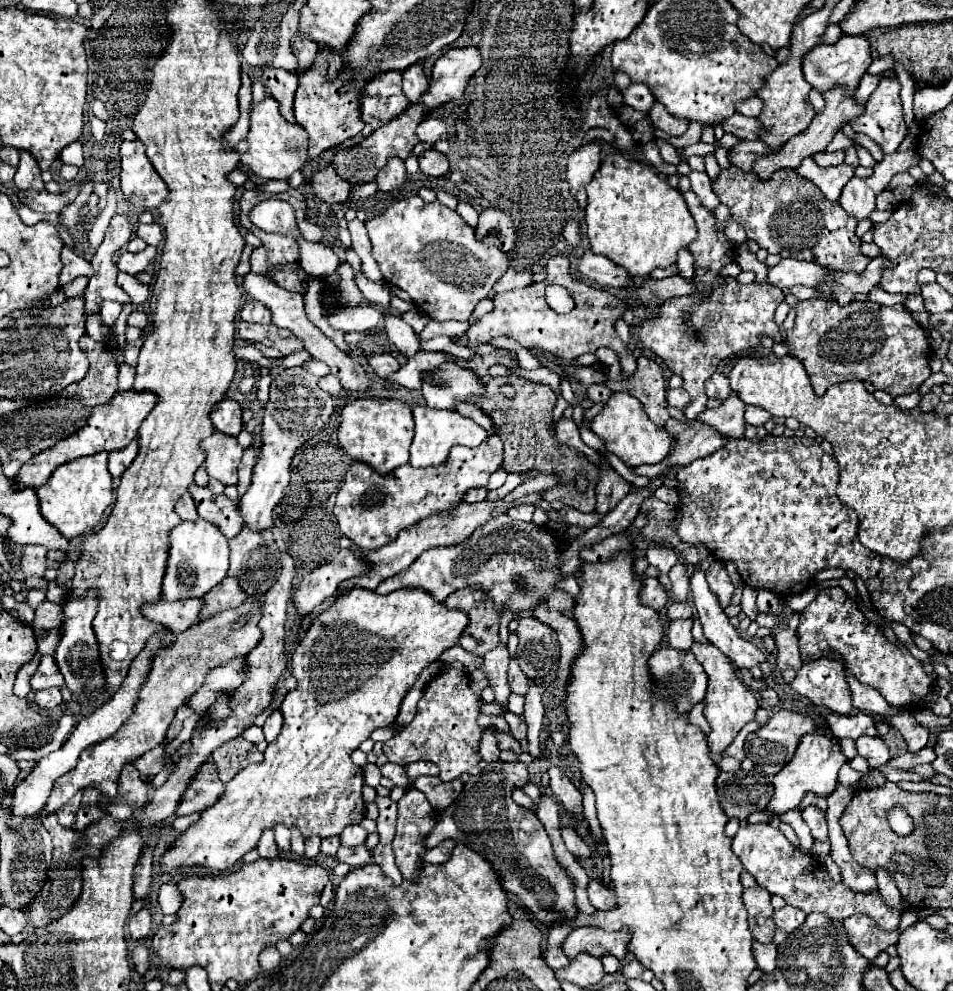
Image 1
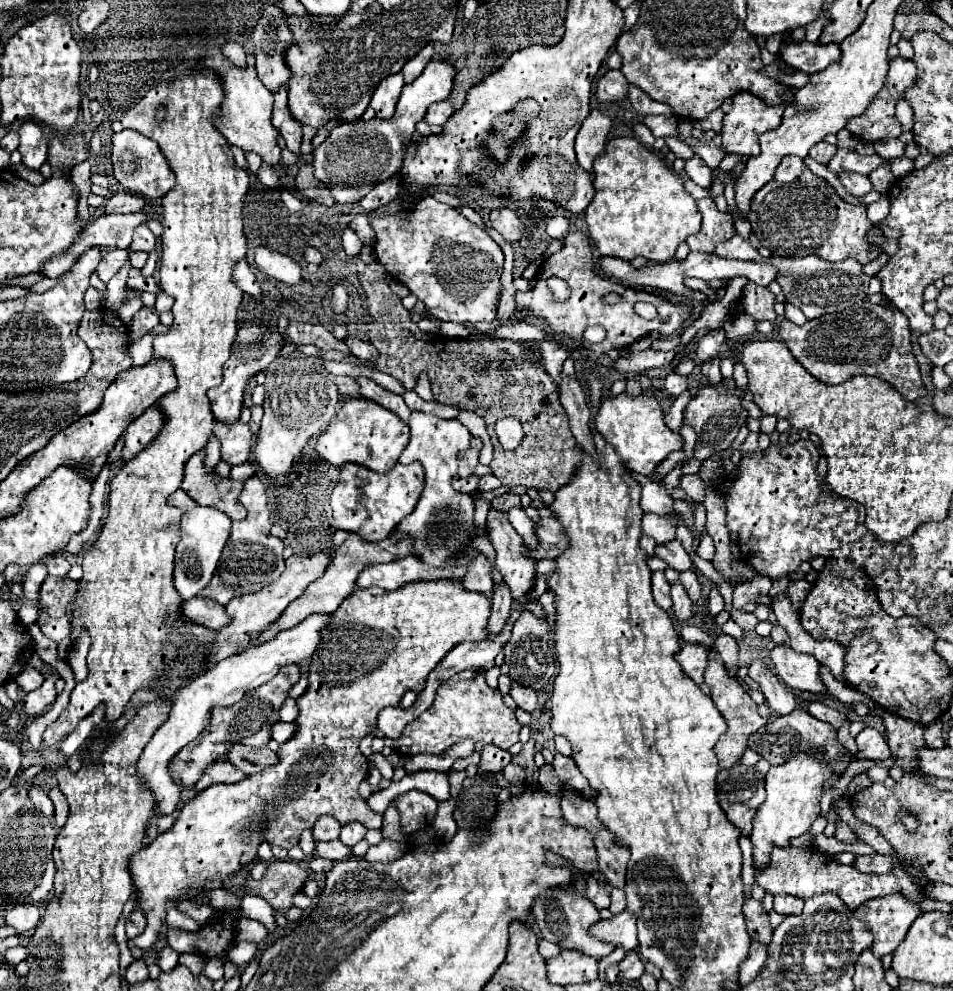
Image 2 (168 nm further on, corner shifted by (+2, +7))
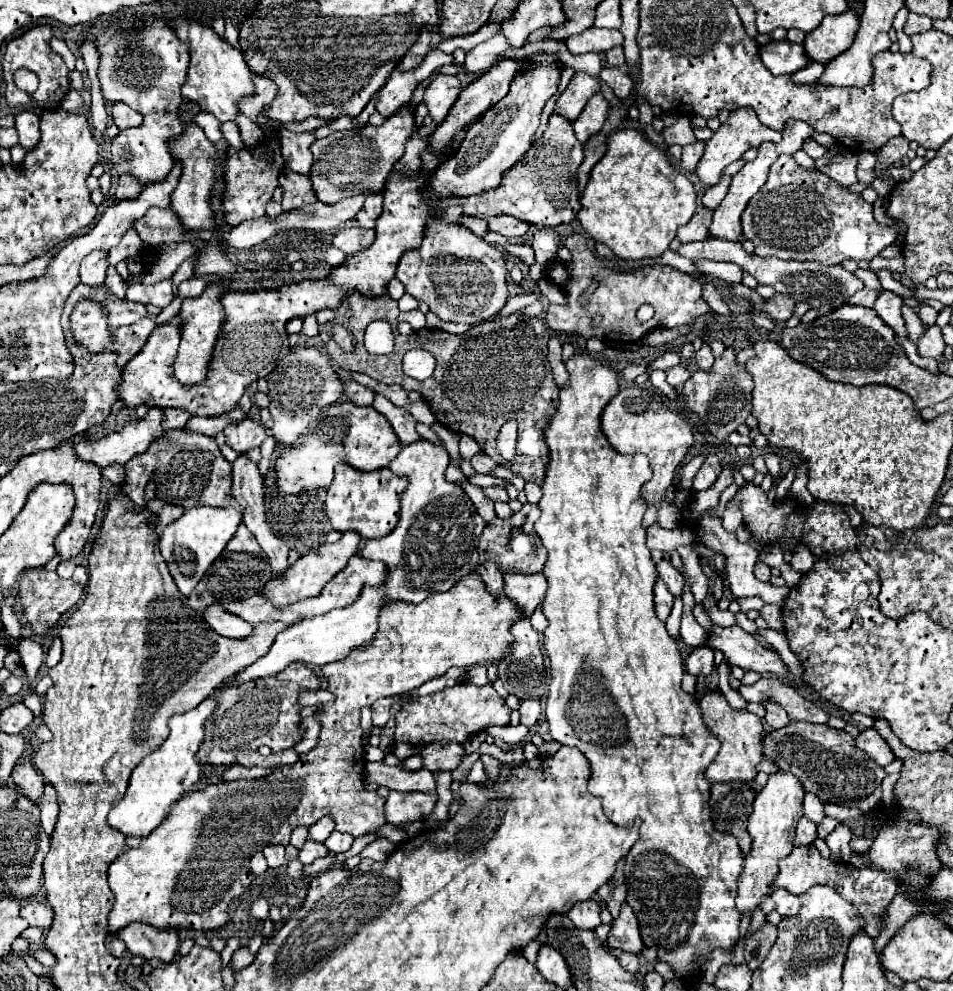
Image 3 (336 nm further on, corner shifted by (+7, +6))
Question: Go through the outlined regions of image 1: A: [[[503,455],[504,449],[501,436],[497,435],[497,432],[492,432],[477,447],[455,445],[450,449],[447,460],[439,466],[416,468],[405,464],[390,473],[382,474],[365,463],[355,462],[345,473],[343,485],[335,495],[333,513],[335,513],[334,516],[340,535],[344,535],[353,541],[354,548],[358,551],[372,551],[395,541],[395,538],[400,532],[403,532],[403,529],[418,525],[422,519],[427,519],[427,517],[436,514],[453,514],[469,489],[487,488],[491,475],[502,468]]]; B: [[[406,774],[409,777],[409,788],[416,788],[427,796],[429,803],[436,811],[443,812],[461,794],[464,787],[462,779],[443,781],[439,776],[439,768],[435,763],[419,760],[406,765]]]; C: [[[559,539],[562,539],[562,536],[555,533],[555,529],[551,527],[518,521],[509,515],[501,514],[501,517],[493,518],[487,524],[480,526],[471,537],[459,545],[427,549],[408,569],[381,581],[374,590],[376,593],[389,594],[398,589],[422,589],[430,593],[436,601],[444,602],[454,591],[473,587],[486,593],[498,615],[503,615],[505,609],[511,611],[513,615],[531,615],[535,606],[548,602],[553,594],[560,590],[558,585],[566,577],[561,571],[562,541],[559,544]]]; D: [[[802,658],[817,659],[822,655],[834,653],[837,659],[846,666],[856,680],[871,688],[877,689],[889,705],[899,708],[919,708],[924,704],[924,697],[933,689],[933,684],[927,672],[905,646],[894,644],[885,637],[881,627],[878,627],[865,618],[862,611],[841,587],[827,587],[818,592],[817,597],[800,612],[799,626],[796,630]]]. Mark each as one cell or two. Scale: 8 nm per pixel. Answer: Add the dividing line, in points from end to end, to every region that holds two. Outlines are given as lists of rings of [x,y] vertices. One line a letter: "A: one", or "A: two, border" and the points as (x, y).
A: one
B: two, border (437, 776), (421, 775), (413, 783), (413, 786)
C: one
D: one

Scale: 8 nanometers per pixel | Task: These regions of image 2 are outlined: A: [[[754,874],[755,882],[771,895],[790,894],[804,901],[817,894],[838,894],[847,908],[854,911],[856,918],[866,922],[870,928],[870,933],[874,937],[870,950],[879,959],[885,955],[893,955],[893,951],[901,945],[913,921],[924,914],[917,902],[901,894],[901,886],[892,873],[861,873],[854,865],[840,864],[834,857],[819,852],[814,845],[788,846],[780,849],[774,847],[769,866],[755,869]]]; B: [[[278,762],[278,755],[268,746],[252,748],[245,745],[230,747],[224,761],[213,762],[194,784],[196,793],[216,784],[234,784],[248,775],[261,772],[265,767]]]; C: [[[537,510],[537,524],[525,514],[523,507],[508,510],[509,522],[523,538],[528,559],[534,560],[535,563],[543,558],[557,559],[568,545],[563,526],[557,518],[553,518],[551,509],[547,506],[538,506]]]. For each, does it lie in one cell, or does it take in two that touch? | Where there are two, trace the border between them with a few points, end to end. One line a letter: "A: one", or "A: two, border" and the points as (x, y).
A: two, border (900, 892), (897, 891), (870, 898), (853, 910)
B: two, border (225, 760), (235, 765), (247, 775)
C: two, border (534, 524), (537, 543), (533, 547), (525, 544)

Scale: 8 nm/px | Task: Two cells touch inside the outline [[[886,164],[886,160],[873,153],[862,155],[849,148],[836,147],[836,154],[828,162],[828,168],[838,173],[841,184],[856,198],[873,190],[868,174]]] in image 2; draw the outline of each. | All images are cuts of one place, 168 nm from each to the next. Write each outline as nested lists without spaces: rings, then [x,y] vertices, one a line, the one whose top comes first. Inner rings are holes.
[[[836,147],[836,154],[833,155],[831,161],[828,162],[828,168],[833,173],[842,173],[844,171],[850,173],[859,173],[868,175],[873,170],[880,168],[886,164],[886,160],[873,153],[873,155],[862,155],[855,150],[849,148]]]
[[[844,171],[838,173],[838,176],[841,184],[856,198],[860,199],[861,196],[865,196],[865,194],[873,190],[873,185],[871,185],[871,180],[869,180],[868,175]]]

